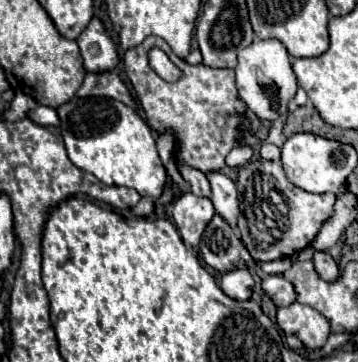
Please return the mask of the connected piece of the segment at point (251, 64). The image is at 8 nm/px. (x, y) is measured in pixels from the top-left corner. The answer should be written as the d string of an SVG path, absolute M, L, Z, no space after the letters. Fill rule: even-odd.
M254 40L248 48L238 52L236 86L244 104L266 122L274 122L288 112L288 102L298 90L298 80L290 64L290 56L276 40Z

